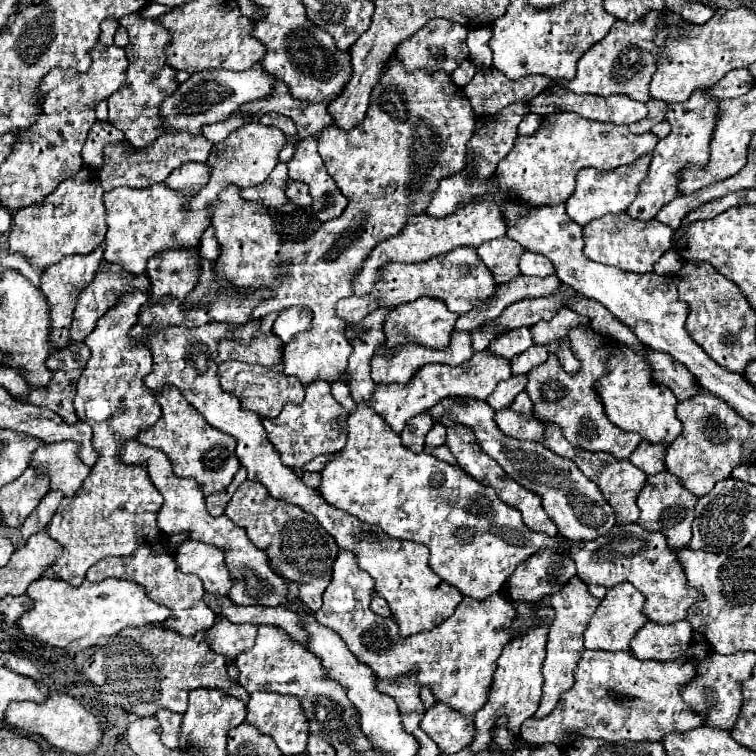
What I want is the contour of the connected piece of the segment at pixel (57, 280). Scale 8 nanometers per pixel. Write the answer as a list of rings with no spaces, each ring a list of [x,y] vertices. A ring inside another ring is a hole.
[[[101,245],[91,255],[65,257],[65,259],[61,259],[61,263],[55,263],[53,267],[47,267],[41,275],[41,291],[47,297],[49,315],[51,315],[51,345],[57,347],[57,349],[63,349],[71,343],[69,327],[71,327],[71,321],[73,321],[73,311],[75,311],[75,305],[77,305],[79,291],[83,291],[89,285],[89,281],[95,277],[95,271],[97,271],[99,261],[103,257],[103,249],[105,247]]]

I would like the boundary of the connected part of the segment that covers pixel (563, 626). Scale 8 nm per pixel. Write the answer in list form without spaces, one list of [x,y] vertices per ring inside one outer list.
[[[573,577],[573,579],[569,579],[569,583],[565,583],[565,587],[559,593],[549,597],[549,603],[555,609],[555,621],[549,629],[547,657],[545,657],[545,663],[543,663],[543,677],[545,677],[543,697],[541,697],[539,709],[535,711],[535,717],[549,715],[555,709],[561,693],[567,691],[569,687],[573,687],[573,683],[575,683],[573,671],[577,667],[577,661],[581,659],[581,653],[585,651],[583,633],[585,633],[585,627],[589,625],[589,621],[591,621],[591,617],[593,617],[593,613],[595,613],[595,609],[601,601],[589,593],[587,585],[579,577]]]

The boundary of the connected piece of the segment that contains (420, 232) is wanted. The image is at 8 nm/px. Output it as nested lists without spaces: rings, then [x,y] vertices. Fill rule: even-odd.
[[[491,195],[485,201],[473,201],[473,203],[465,205],[463,209],[459,209],[455,215],[441,217],[441,219],[433,219],[425,213],[413,215],[413,217],[409,217],[409,223],[405,223],[405,231],[401,231],[401,235],[395,235],[393,239],[379,243],[369,253],[369,259],[365,259],[365,263],[361,265],[361,271],[353,277],[353,293],[355,295],[371,293],[375,283],[381,279],[381,269],[387,263],[393,263],[393,261],[419,263],[419,261],[427,261],[437,255],[445,255],[447,251],[461,247],[461,245],[479,247],[485,241],[503,237],[505,231],[507,231],[507,225],[501,215],[501,199],[497,199],[497,195]]]

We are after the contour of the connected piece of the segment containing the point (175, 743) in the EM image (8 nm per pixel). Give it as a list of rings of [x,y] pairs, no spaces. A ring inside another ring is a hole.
[[[161,709],[157,713],[157,721],[161,723],[163,729],[163,737],[165,737],[165,747],[169,749],[179,749],[179,731],[181,731],[181,719],[183,715],[171,713],[167,709]]]

